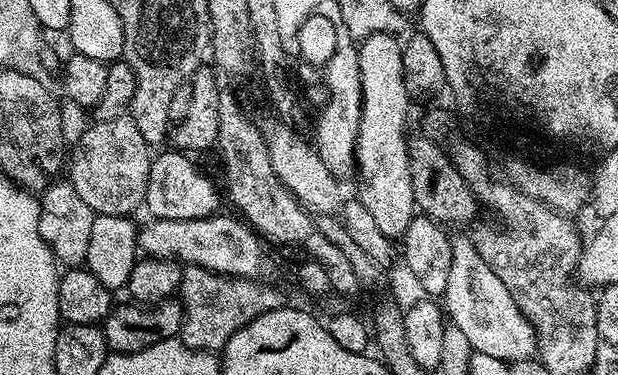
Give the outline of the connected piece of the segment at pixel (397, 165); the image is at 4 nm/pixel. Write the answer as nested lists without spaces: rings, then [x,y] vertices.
[[[378,33],[368,35],[358,45],[362,114],[354,144],[356,177],[357,173],[359,177],[356,200],[364,203],[380,231],[392,239],[400,239],[416,215],[406,150],[406,116],[412,98],[405,89],[402,44],[395,34]]]

